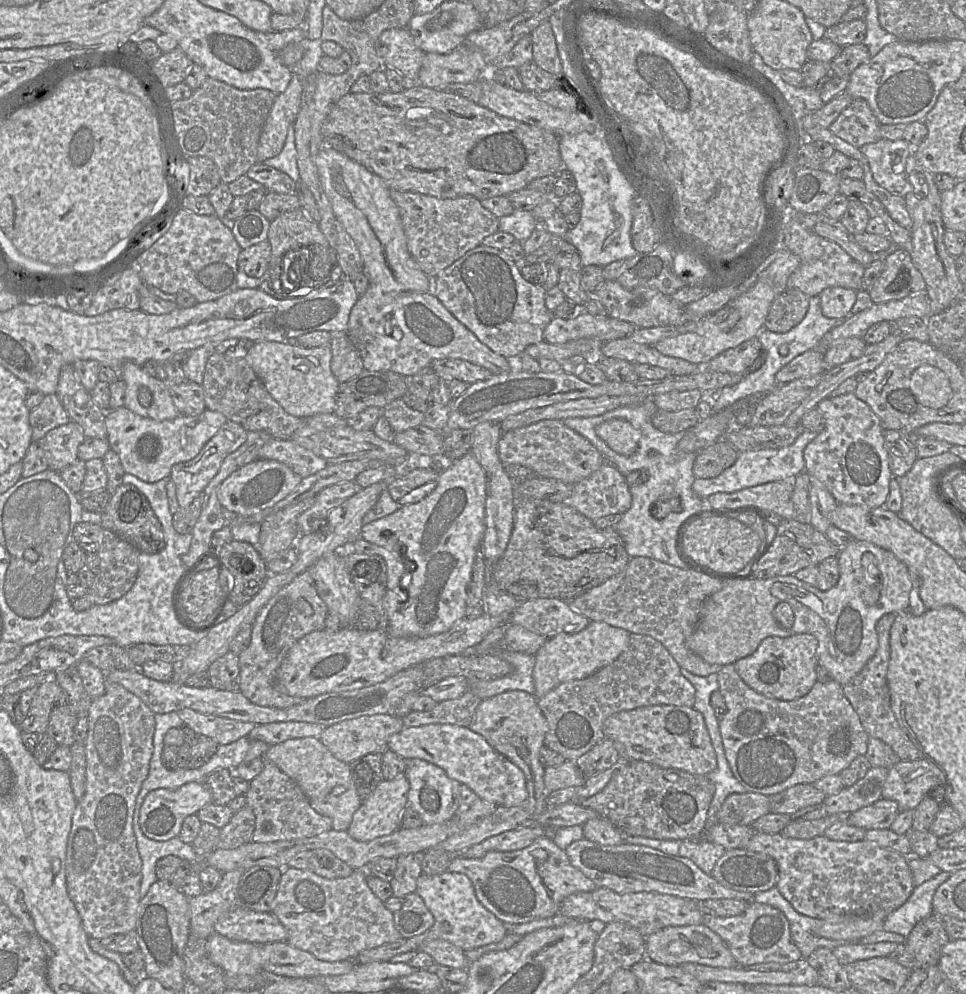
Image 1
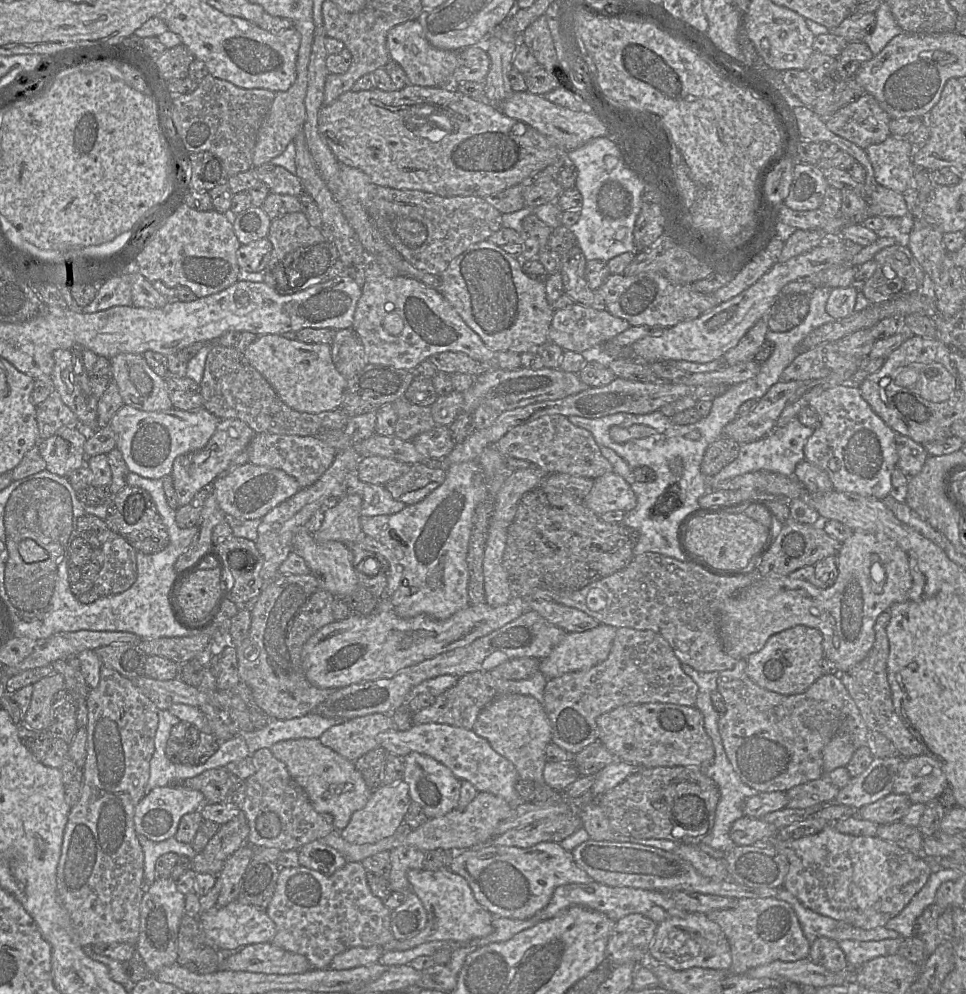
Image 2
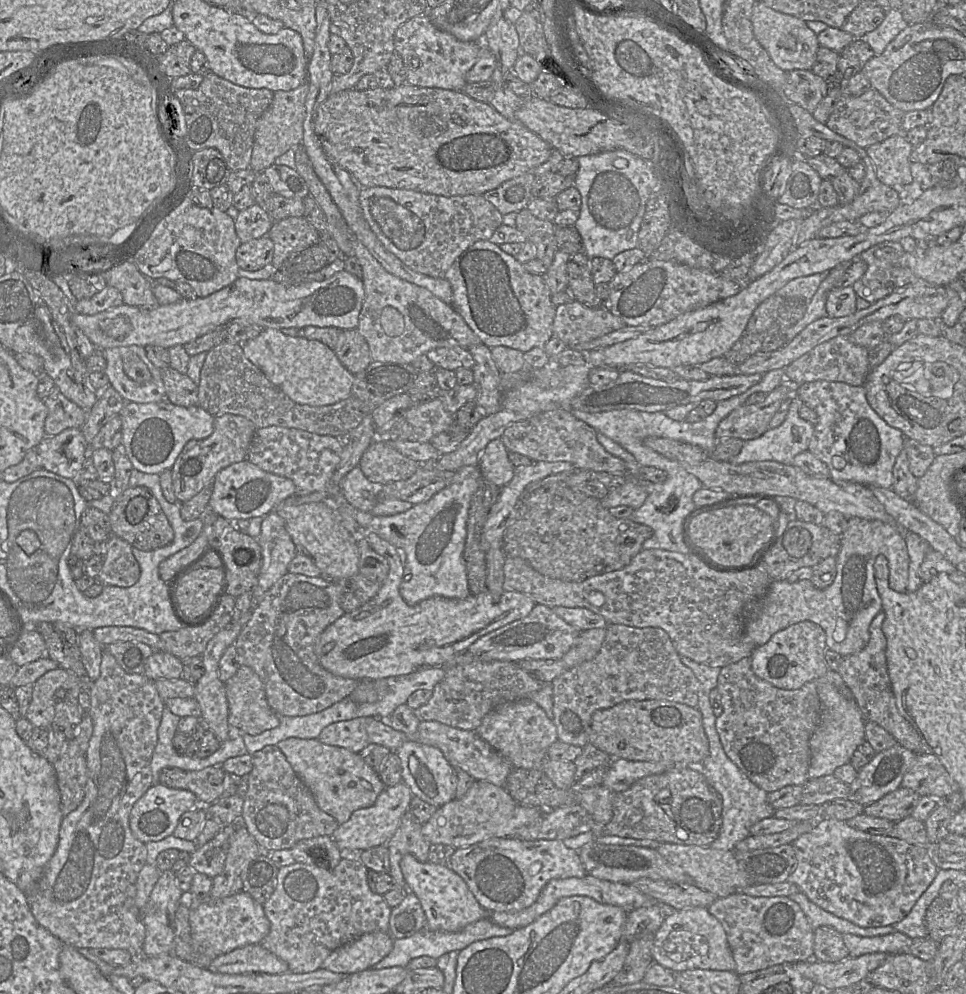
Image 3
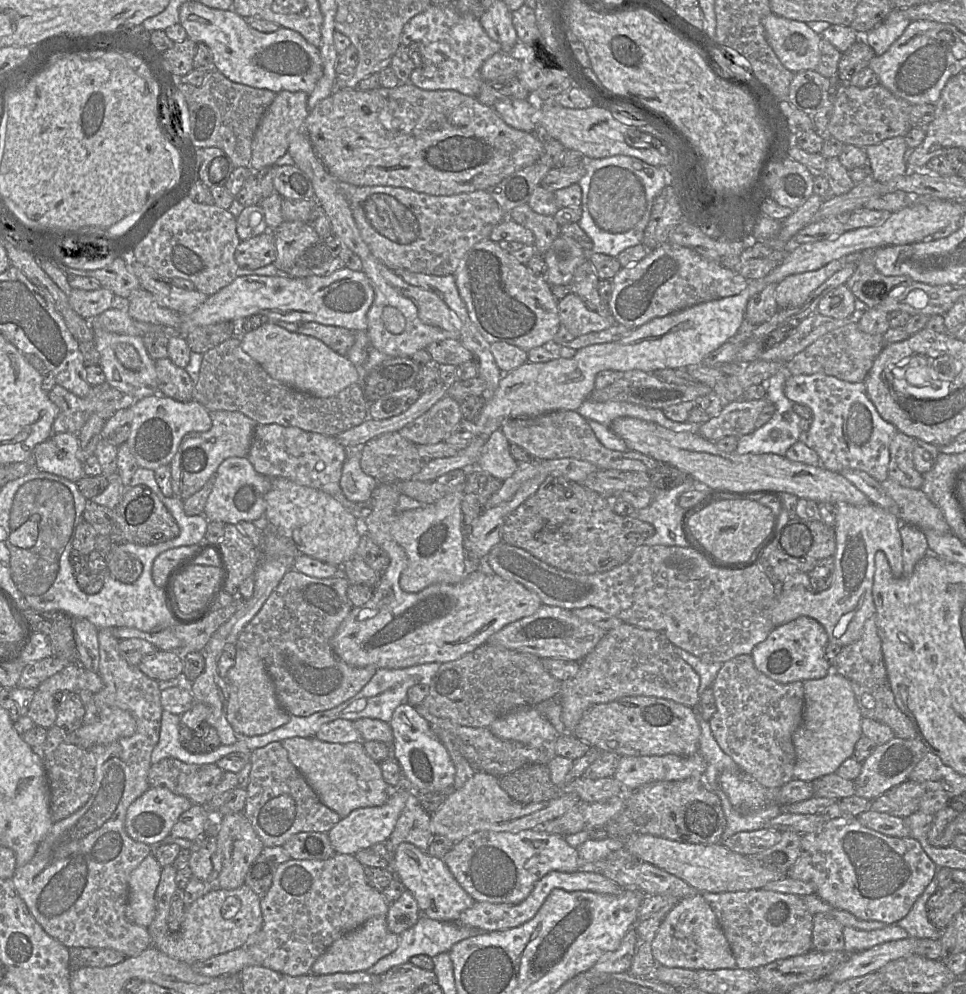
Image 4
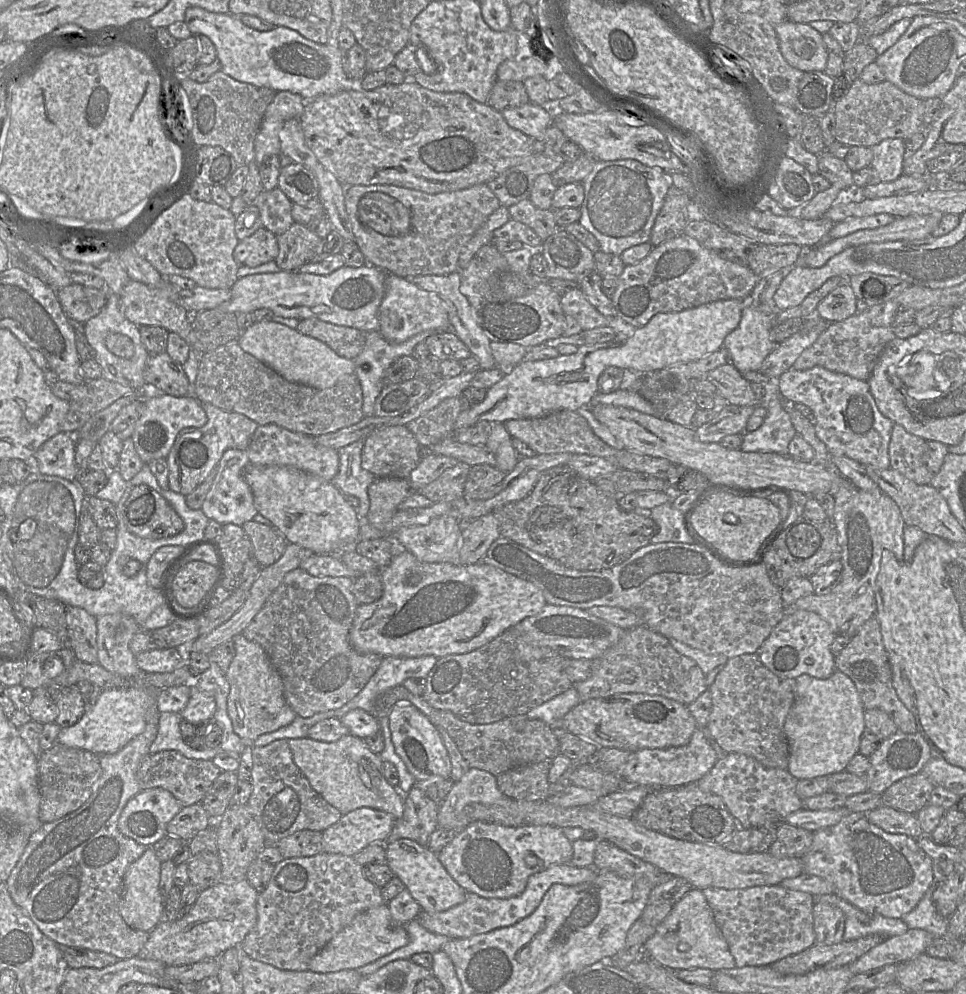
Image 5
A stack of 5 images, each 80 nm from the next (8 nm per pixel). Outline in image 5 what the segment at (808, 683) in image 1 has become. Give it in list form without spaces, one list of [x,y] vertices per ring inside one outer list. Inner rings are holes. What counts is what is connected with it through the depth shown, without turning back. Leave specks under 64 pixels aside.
[[[808,610],[786,613],[756,652],[761,662],[781,678],[797,678],[809,674],[819,679],[829,678],[836,670],[831,644],[836,634],[819,614]]]

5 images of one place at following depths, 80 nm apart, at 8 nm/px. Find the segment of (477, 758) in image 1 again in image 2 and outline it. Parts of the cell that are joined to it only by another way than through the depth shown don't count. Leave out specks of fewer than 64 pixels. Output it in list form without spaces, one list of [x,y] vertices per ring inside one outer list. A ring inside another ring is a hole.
[[[442,723],[414,724],[406,731],[390,729],[382,732],[377,735],[376,740],[378,746],[383,747],[387,753],[392,753],[401,758],[404,758],[411,752],[429,756],[448,767],[459,780],[469,781],[477,792],[489,792],[503,798],[511,805],[519,802],[519,796],[515,789],[515,785],[519,780],[519,775],[515,766],[505,757],[498,754],[486,739],[478,736],[472,729],[465,729]]]

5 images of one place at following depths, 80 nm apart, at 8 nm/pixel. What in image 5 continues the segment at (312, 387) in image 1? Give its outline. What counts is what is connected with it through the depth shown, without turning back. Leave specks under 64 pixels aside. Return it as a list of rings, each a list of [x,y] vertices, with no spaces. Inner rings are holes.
[[[272,320],[255,322],[241,333],[238,344],[242,350],[254,356],[286,380],[317,389],[330,388],[342,376],[355,373],[354,360],[339,356],[318,339]]]

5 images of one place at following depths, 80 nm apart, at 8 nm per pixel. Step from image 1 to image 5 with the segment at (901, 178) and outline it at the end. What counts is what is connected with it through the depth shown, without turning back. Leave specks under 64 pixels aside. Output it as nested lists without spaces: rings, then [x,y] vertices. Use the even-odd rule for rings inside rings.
[[[884,139],[871,149],[871,168],[875,172],[875,178],[881,182],[890,182],[903,174],[903,161],[908,155],[904,139]]]

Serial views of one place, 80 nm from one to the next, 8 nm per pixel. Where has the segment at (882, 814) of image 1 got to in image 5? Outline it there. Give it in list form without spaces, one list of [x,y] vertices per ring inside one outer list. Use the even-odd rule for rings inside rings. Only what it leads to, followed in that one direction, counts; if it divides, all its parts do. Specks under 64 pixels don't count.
[[[916,773],[891,785],[882,794],[881,806],[917,813],[928,805],[934,787],[923,774]]]

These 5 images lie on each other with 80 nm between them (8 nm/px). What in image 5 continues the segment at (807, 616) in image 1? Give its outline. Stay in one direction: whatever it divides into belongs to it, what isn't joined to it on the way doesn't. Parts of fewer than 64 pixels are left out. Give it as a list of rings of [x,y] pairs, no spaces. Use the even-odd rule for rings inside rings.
[[[841,477],[841,487],[833,497],[835,499],[835,508],[831,520],[835,524],[838,541],[842,548],[840,557],[843,565],[841,581],[826,595],[813,593],[799,598],[791,606],[785,607],[785,614],[796,610],[812,611],[824,618],[836,635],[855,636],[862,625],[876,614],[874,585],[880,571],[882,551],[887,549],[895,555],[897,560],[904,561],[904,528],[906,524],[898,505],[891,497],[885,493],[872,494],[861,490],[845,477]]]

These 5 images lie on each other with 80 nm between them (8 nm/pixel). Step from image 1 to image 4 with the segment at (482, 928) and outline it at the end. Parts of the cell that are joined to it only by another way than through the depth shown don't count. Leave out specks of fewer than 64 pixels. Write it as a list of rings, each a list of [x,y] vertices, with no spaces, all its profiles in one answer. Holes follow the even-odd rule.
[[[401,843],[394,855],[394,874],[418,903],[421,915],[440,922],[457,921],[460,914],[470,908],[475,900],[459,885],[443,860],[430,856],[411,843]]]

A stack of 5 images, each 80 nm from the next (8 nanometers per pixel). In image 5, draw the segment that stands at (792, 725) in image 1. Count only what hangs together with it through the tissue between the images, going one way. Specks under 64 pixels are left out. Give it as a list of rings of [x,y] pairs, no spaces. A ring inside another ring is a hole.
[[[757,653],[743,654],[728,659],[710,685],[709,691],[712,697],[712,710],[705,728],[719,746],[726,753],[744,754],[765,767],[788,770],[789,746],[784,733],[784,723],[795,701],[795,678],[777,676],[761,662]]]

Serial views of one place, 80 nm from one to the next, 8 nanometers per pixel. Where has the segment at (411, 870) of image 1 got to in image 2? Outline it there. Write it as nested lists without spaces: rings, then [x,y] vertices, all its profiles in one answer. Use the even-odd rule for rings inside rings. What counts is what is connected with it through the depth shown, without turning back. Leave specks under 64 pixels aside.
[[[402,845],[389,851],[391,871],[389,883],[391,890],[407,893],[411,890],[407,879],[407,872],[410,869],[424,869],[426,852],[410,845]]]

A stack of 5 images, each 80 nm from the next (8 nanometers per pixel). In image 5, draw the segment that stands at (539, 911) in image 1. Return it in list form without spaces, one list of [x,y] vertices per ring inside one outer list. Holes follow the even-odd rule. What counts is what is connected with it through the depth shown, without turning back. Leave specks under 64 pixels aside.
[[[473,822],[456,833],[437,856],[453,880],[467,893],[507,899],[522,894],[531,875],[553,865],[570,864],[573,847],[560,827],[511,827]]]

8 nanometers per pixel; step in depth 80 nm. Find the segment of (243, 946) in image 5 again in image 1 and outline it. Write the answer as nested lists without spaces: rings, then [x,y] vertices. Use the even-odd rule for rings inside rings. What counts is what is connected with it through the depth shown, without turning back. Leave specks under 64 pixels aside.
[[[293,867],[282,869],[278,890],[271,911],[287,930],[287,940],[295,948],[307,951],[317,959],[335,962],[356,959],[359,952],[404,939],[394,925],[393,913],[389,911],[369,888],[364,869],[354,869],[346,878],[326,879],[309,869]]]

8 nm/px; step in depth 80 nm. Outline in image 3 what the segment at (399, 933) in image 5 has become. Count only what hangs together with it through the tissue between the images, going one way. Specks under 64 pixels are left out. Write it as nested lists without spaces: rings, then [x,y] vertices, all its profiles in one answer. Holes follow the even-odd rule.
[[[371,932],[336,948],[323,961],[321,968],[345,975],[373,968],[393,949],[389,932]]]

